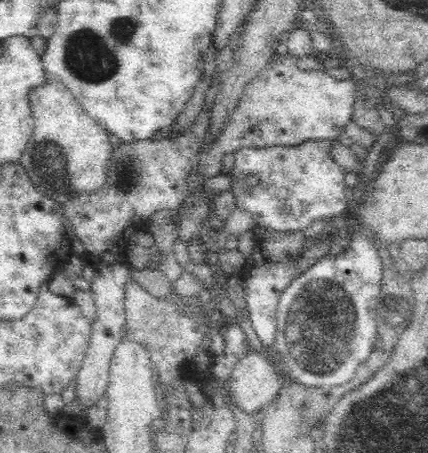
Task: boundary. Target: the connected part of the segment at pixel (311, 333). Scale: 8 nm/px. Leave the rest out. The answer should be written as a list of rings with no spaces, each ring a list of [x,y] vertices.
[[[356,235],[351,237],[350,246],[345,249],[345,251],[336,255],[326,255],[315,264],[312,264],[309,268],[306,268],[304,272],[300,272],[298,276],[292,277],[290,282],[280,291],[277,298],[275,315],[277,316],[277,330],[275,332],[274,340],[270,344],[264,346],[264,350],[268,350],[271,356],[276,356],[276,359],[286,362],[286,371],[295,382],[301,384],[305,389],[322,389],[326,390],[328,388],[339,386],[341,384],[347,383],[350,379],[355,378],[356,370],[364,363],[364,360],[370,354],[375,342],[375,337],[377,336],[377,321],[376,313],[381,301],[381,288],[380,288],[380,257],[378,256],[378,249],[375,248],[374,244],[366,238],[364,235]]]

